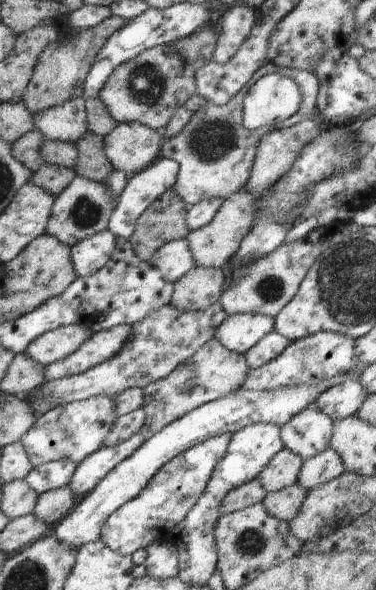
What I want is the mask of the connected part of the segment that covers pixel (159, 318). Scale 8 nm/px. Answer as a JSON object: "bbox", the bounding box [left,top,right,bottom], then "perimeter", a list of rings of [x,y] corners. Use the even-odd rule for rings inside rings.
{"bbox":[21,302,228,404],"perimeter":[[[219,302],[201,311],[181,311],[169,303],[148,313],[140,322],[135,322],[130,327],[128,342],[112,359],[106,359],[84,374],[44,382],[41,388],[21,397],[29,399],[37,396],[63,404],[95,396],[112,397],[126,389],[144,388],[151,382],[167,377],[180,363],[187,361],[214,337],[216,329],[228,316]]]}

